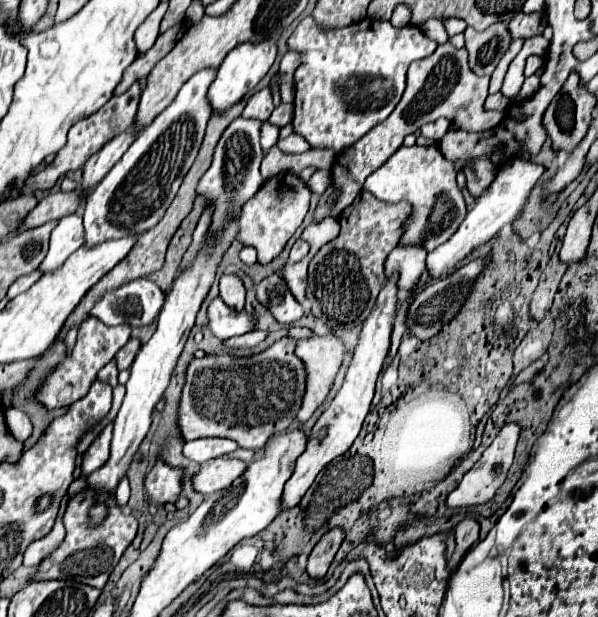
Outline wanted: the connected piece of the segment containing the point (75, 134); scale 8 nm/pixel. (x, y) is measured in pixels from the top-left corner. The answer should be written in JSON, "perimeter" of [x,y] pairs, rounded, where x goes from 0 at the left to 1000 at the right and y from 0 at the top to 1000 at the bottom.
{"perimeter":[[[224,135],[211,151],[204,154],[191,154],[177,170],[171,170],[171,177],[164,177],[161,183],[154,183],[151,190],[140,190],[137,196],[124,199],[120,209],[114,212],[114,232],[97,245],[94,258],[87,267],[80,267],[74,277],[60,277],[57,287],[50,287],[50,293],[43,293],[40,306],[43,310],[50,300],[54,306],[84,306],[100,284],[107,284],[110,277],[127,277],[127,274],[137,274],[140,264],[157,251],[164,248],[181,229],[187,229],[194,219],[201,219],[204,212],[211,212],[221,196],[224,196],[224,186],[227,186],[227,177],[231,177],[231,164],[234,164],[234,138]]]}

